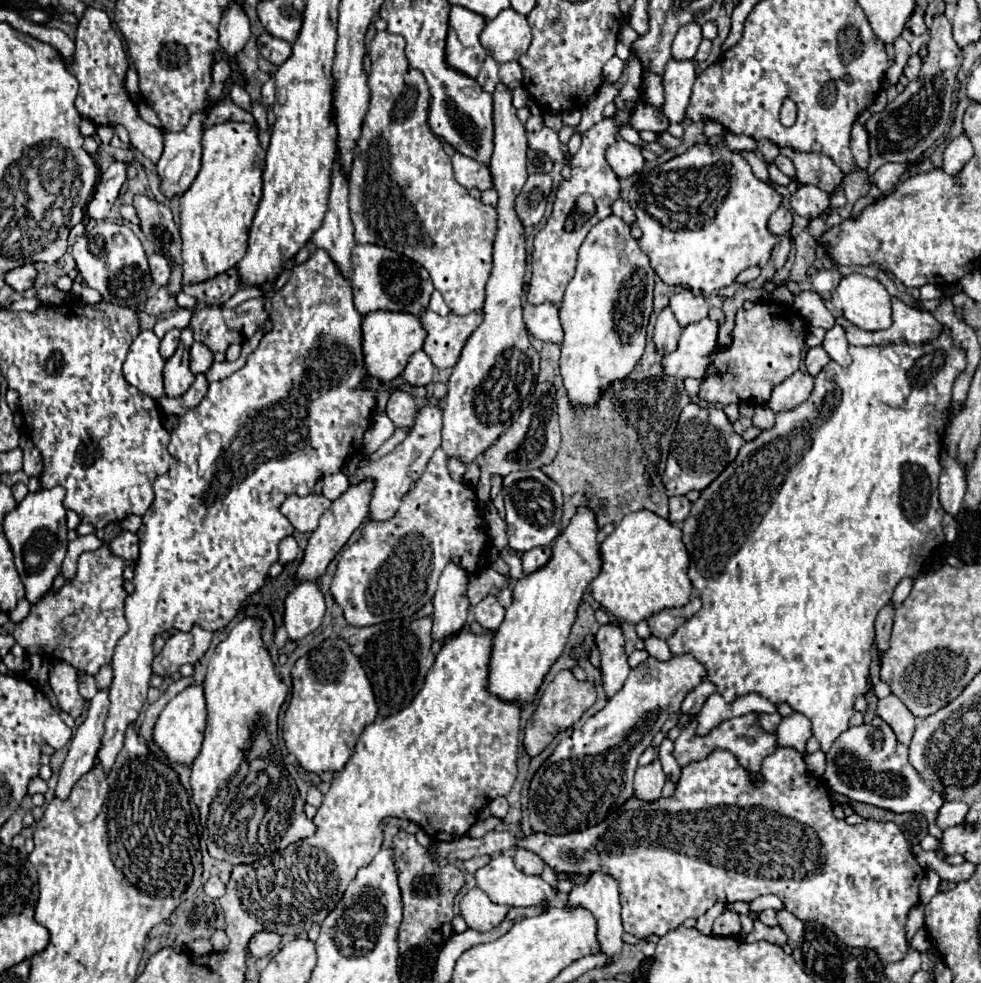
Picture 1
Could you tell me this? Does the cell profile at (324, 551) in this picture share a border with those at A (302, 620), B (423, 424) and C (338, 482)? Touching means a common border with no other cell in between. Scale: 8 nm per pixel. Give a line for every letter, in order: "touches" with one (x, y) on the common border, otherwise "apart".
A: touches (307, 581)
B: touches (369, 493)
C: touches (342, 494)

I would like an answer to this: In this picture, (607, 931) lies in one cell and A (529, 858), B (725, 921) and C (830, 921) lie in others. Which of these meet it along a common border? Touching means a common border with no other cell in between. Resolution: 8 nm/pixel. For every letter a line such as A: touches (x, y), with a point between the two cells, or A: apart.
A: apart
B: apart
C: touches (619, 893)

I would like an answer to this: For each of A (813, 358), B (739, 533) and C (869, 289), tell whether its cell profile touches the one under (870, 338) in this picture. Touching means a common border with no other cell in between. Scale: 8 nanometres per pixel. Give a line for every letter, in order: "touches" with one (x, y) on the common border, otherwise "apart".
A: apart
B: touches (898, 343)
C: touches (862, 328)

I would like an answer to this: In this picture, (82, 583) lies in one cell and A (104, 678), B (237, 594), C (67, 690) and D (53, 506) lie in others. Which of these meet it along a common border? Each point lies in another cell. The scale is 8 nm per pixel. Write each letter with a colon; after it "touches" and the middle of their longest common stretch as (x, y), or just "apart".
A: touches (100, 668)
B: touches (126, 630)
C: touches (66, 663)
D: touches (41, 595)

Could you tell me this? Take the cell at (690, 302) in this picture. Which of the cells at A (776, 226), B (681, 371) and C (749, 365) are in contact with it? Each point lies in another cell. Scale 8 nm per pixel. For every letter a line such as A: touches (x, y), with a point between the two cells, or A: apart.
A: apart
B: touches (694, 322)
C: apart

